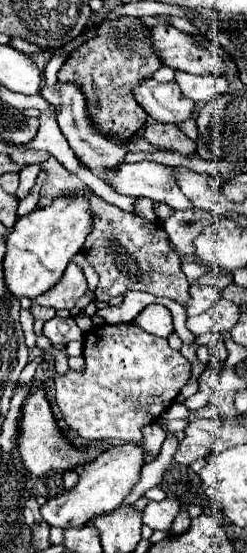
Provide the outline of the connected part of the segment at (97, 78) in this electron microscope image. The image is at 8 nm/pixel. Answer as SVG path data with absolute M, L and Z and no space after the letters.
M118 18L100 24L98 36L84 42L66 58L58 72L58 82L78 82L86 98L86 112L96 124L94 128L114 144L124 144L148 120L142 106L134 102L134 82L138 82L138 78L152 76L160 66L162 62L152 50L150 30L138 18Z

